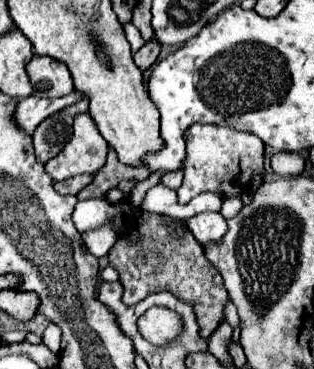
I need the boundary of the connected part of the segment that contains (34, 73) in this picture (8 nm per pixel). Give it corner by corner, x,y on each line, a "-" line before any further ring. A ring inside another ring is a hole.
34,56
26,66
34,94
40,98
60,98
74,92
74,80
66,64
50,56

